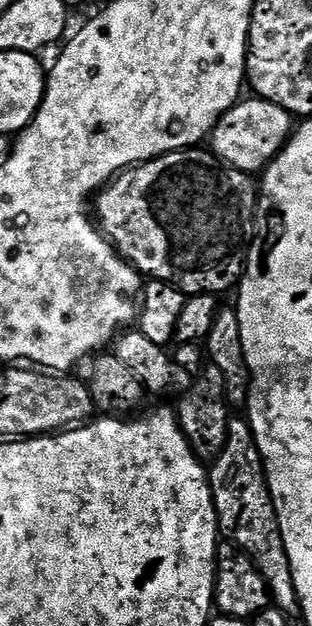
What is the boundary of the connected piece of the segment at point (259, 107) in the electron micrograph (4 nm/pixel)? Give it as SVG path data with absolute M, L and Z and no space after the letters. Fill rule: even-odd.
M245 97L229 108L210 135L211 153L227 166L253 176L259 175L280 154L280 149L294 133L294 118L286 108L265 98ZM248 98L248 99L247 99Z

